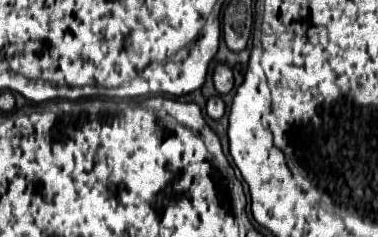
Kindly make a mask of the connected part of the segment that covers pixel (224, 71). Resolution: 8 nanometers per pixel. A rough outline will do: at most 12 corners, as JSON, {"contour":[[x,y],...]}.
{"contour":[[228,63],[214,67],[212,79],[220,95],[234,87],[232,69]]}

